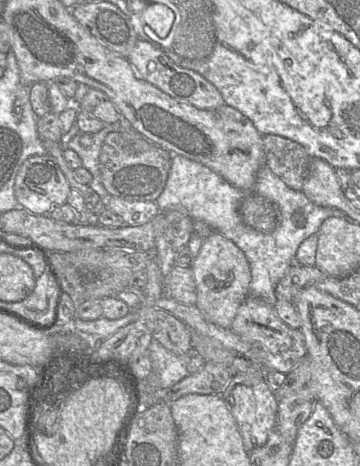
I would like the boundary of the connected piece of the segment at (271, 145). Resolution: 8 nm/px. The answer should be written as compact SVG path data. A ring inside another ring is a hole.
M265 134L262 136L267 166L288 187L302 190L311 156L299 143L288 138Z

